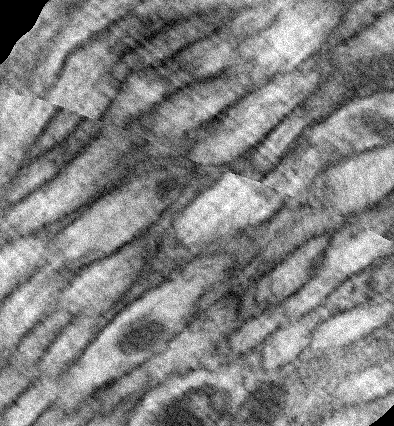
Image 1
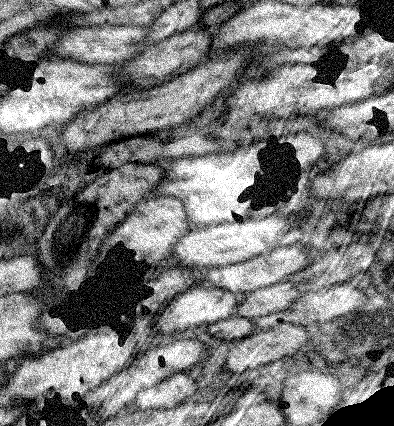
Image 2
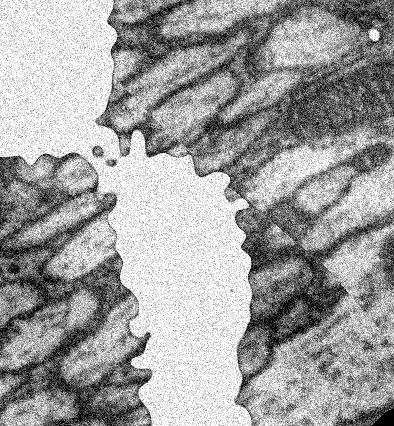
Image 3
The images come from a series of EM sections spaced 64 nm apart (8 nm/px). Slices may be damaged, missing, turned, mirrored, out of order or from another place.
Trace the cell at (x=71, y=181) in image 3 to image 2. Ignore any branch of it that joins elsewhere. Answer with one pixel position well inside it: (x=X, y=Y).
(x=262, y=270)

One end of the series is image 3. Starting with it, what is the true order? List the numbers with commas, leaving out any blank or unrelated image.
3, 2, 1

